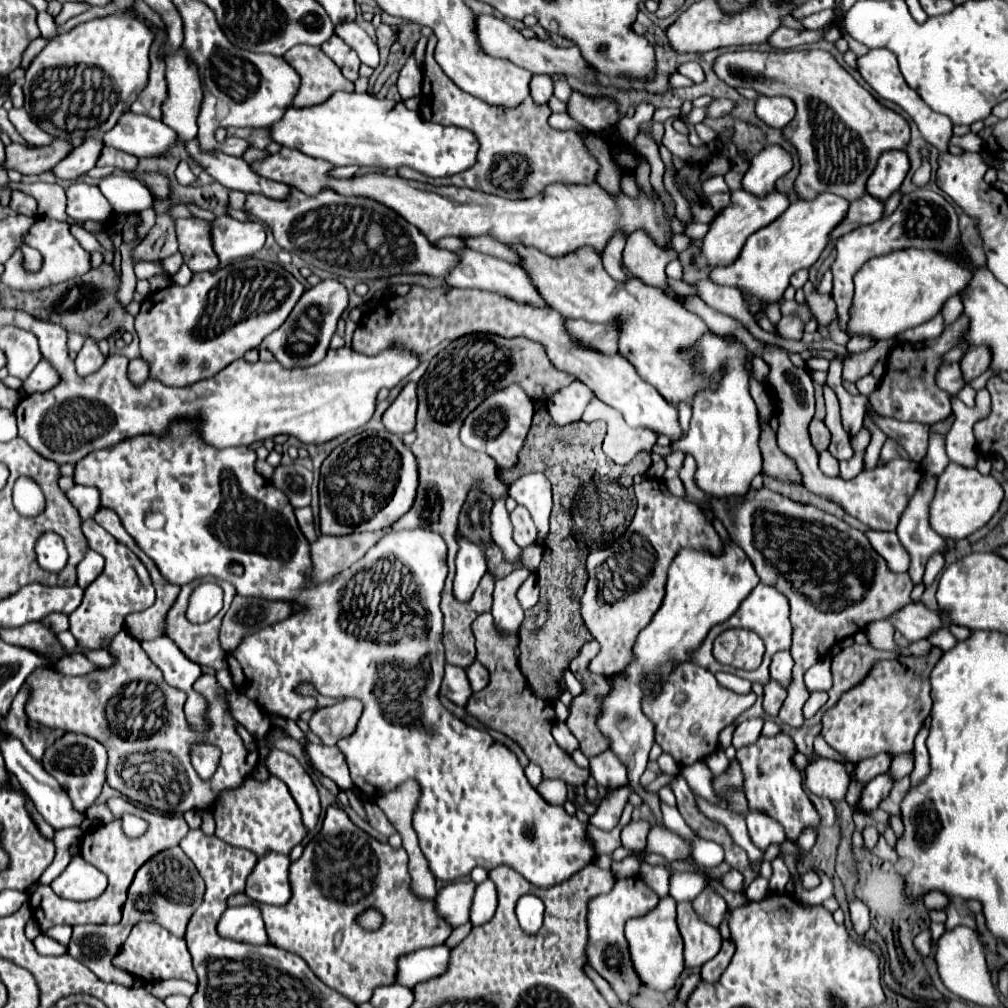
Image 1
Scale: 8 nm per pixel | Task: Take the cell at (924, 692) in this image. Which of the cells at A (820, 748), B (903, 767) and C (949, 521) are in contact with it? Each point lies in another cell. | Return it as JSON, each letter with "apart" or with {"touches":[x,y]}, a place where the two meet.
{"A":{"touches":[832,748]},"B":{"touches":[902,754]},"C":"apart"}

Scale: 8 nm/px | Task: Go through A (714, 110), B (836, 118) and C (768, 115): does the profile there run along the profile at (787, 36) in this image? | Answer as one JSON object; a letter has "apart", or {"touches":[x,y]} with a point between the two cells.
{"A":"apart","B":{"touches":[792,48]},"C":"apart"}

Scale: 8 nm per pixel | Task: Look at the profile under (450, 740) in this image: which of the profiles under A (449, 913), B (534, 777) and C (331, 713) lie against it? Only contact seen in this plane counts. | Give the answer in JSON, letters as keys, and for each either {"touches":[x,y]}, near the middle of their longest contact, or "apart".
{"A":{"touches":[457,880]},"B":{"touches":[528,779]},"C":{"touches":[358,718]}}

